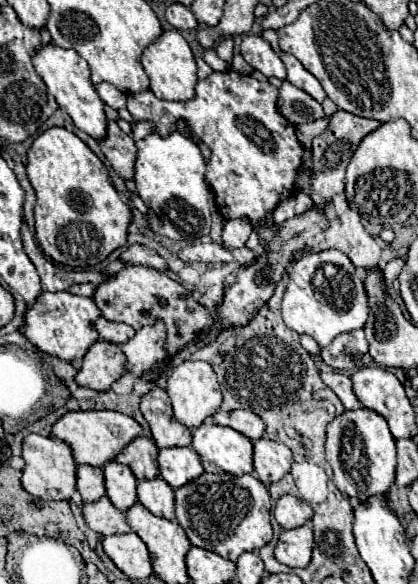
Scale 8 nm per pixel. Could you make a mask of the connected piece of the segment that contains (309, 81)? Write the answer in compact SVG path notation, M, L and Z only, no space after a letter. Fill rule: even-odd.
M280 54L280 58L282 58L282 62L284 62L286 70L288 70L286 80L288 80L290 84L302 88L304 92L308 92L308 94L310 94L314 100L318 100L318 102L322 102L322 100L326 98L326 92L322 90L320 82L300 64L298 58L294 58L292 54Z

